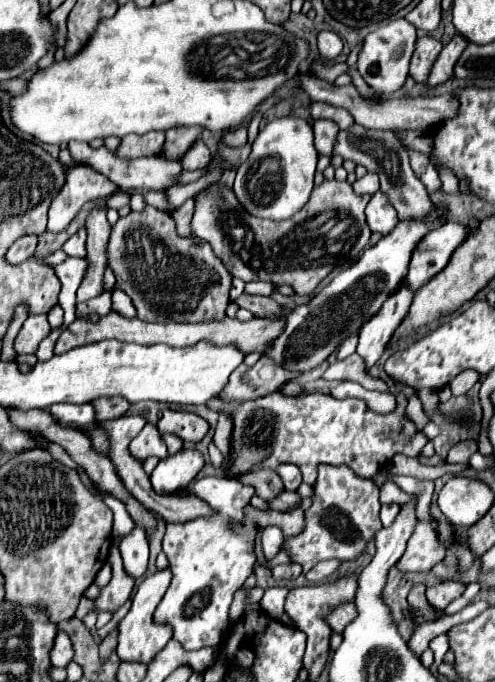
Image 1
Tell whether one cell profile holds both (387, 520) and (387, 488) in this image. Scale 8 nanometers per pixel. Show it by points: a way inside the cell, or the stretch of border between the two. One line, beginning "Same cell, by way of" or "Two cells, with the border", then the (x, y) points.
Two cells, with the border (380, 506), (396, 504), (399, 505), (399, 508), (401, 508)

